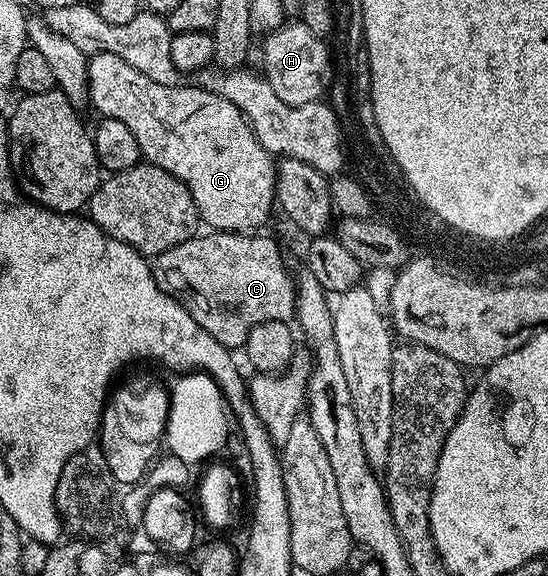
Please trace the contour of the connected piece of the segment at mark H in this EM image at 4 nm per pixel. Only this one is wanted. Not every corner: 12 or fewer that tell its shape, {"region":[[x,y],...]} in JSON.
{"region":[[300,20],[264,39],[263,76],[288,105],[322,100],[333,61]]}

